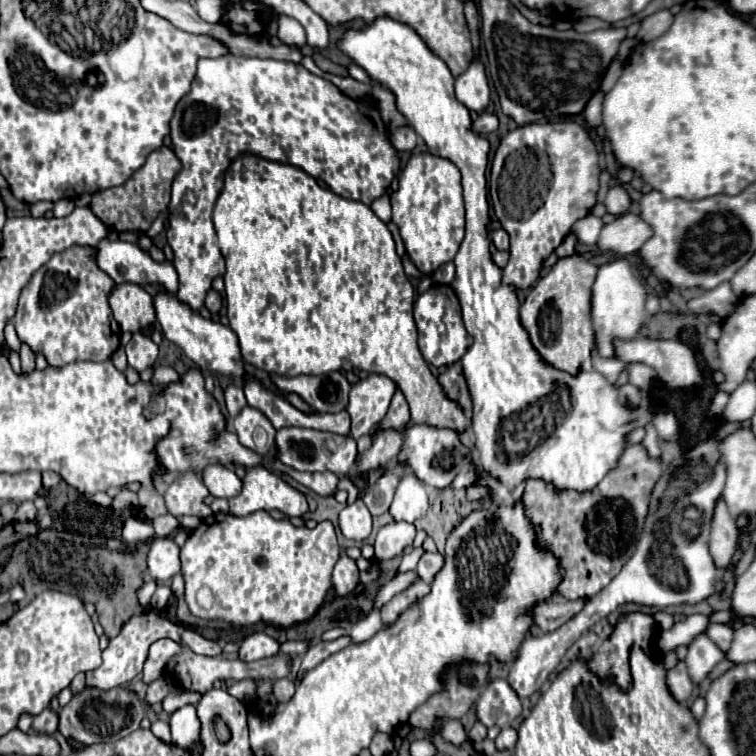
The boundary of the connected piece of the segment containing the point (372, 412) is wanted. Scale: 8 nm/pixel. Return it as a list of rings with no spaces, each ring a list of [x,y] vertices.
[[[369,374],[351,388],[347,412],[351,416],[351,436],[355,440],[369,434],[371,428],[383,420],[393,392],[395,382],[381,374]]]

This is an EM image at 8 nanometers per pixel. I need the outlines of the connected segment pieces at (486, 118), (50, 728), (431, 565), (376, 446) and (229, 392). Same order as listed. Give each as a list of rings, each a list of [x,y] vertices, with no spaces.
[[[491,112],[479,114],[477,120],[473,122],[473,130],[475,130],[477,134],[481,134],[481,136],[485,136],[485,134],[489,134],[489,132],[495,132],[497,128],[499,128],[499,120],[497,120],[497,116],[491,114]]]
[[[45,708],[41,714],[33,718],[33,728],[45,734],[53,734],[57,732],[57,722],[59,722],[59,714],[53,708]]]
[[[425,552],[419,560],[419,568],[417,568],[417,574],[421,580],[425,580],[427,584],[431,584],[433,576],[441,570],[443,566],[443,556],[439,552]]]
[[[395,428],[381,430],[375,436],[373,446],[359,458],[357,470],[367,472],[371,468],[387,466],[389,462],[393,462],[397,458],[397,454],[401,452],[403,442],[405,442],[405,428],[403,430],[395,430]]]
[[[235,384],[227,386],[227,388],[225,388],[225,404],[227,404],[227,410],[229,410],[231,418],[235,418],[235,416],[239,414],[239,410],[247,406],[243,388],[241,388],[241,386],[235,386]]]

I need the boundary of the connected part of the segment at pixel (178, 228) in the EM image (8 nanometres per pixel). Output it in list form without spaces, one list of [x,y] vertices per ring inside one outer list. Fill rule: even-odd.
[[[225,54],[215,60],[199,60],[191,92],[183,96],[175,108],[175,116],[171,120],[171,140],[183,170],[177,174],[171,186],[166,238],[173,248],[173,266],[179,274],[177,298],[189,304],[195,312],[203,306],[205,294],[211,290],[211,282],[225,274],[225,258],[217,246],[217,234],[211,216],[215,200],[221,194],[221,186],[225,184],[225,170],[237,156],[255,154],[271,162],[297,166],[309,176],[323,180],[323,184],[335,194],[359,200],[363,204],[371,204],[387,194],[387,188],[401,170],[399,154],[393,150],[385,122],[373,104],[353,100],[335,84],[311,74],[301,64],[283,60],[261,60],[235,54]]]

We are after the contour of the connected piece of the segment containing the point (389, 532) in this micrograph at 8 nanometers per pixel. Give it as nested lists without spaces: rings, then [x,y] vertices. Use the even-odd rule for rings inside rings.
[[[391,522],[385,524],[375,540],[375,558],[389,560],[401,554],[407,546],[413,544],[415,526],[409,522]]]

